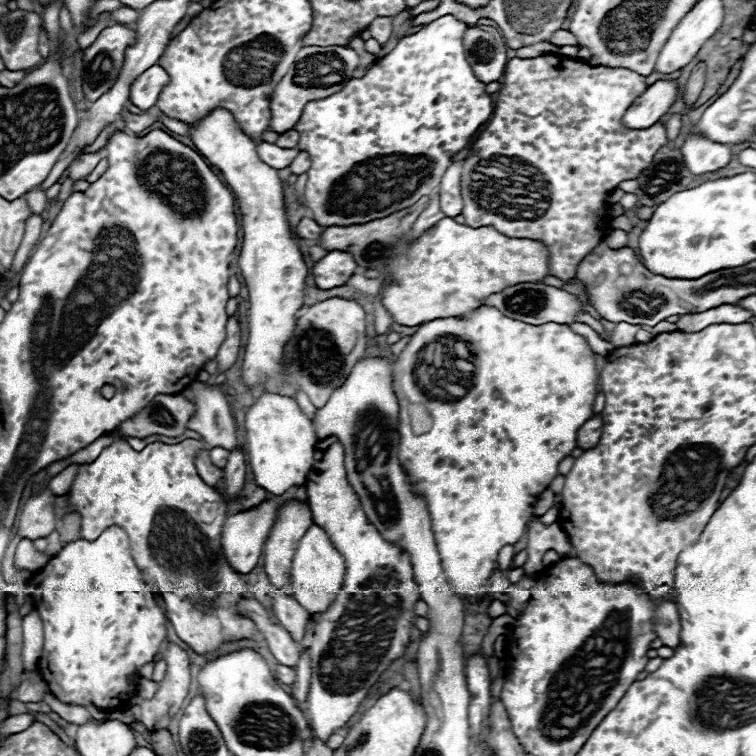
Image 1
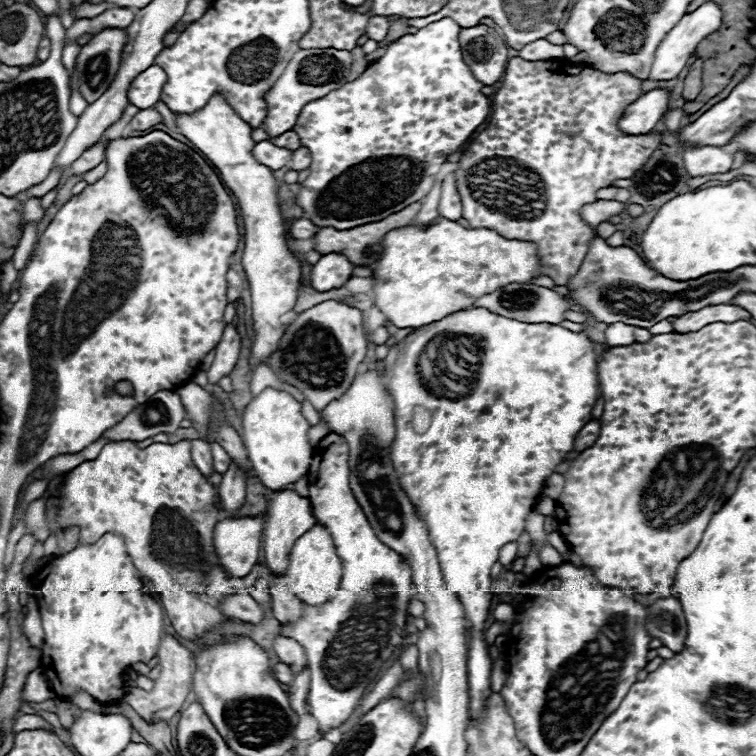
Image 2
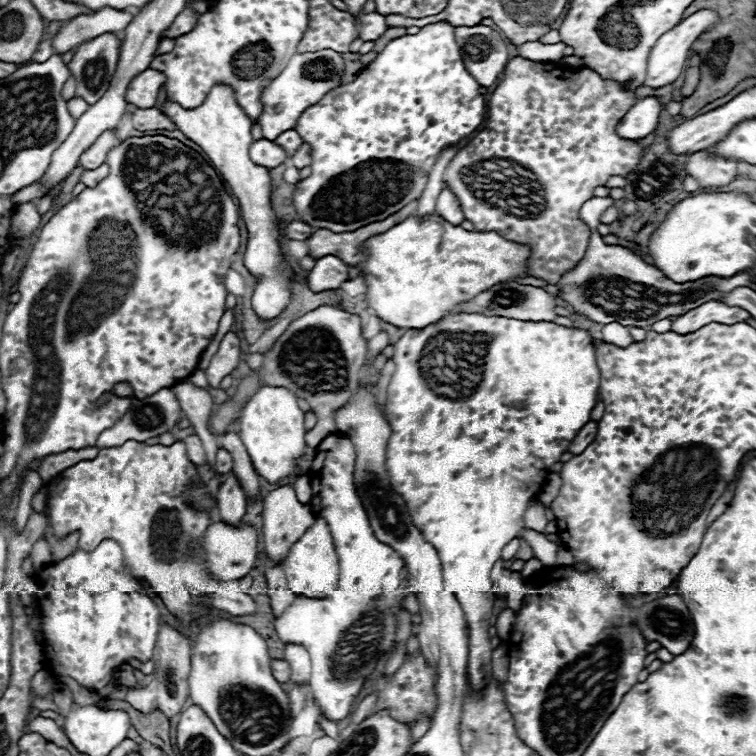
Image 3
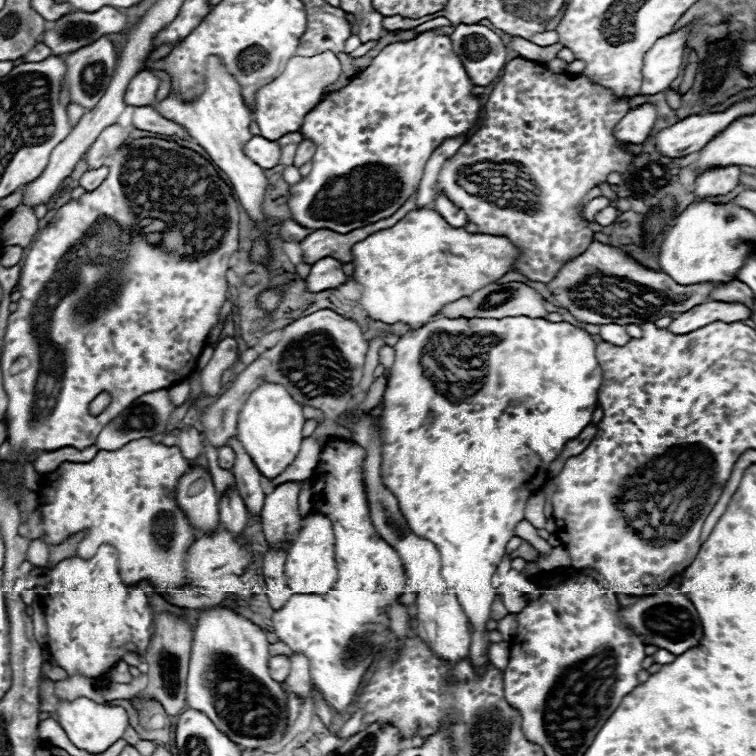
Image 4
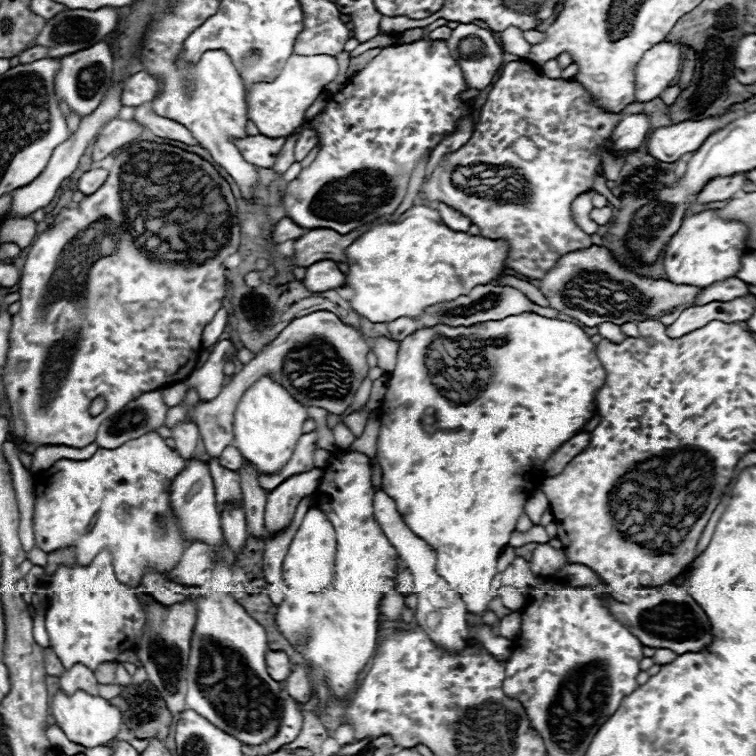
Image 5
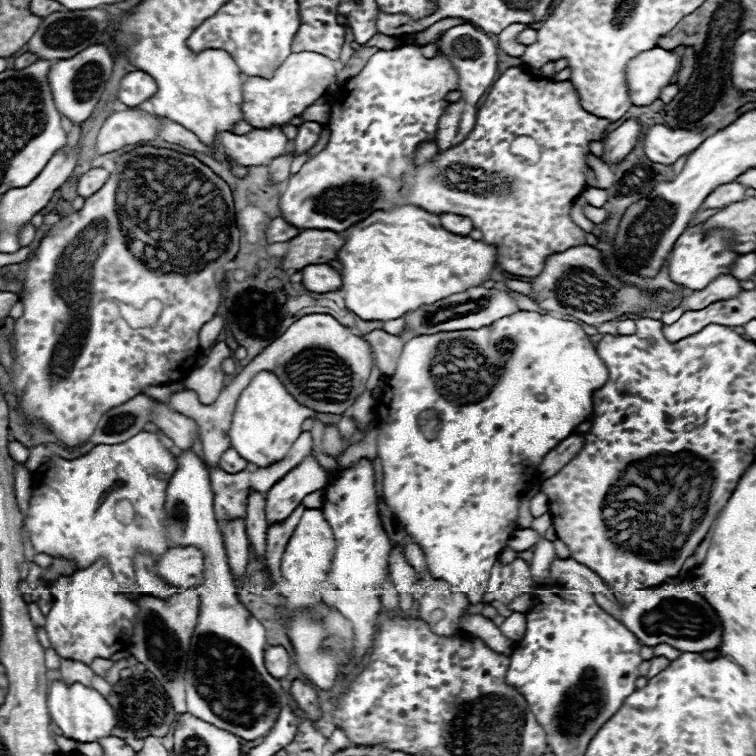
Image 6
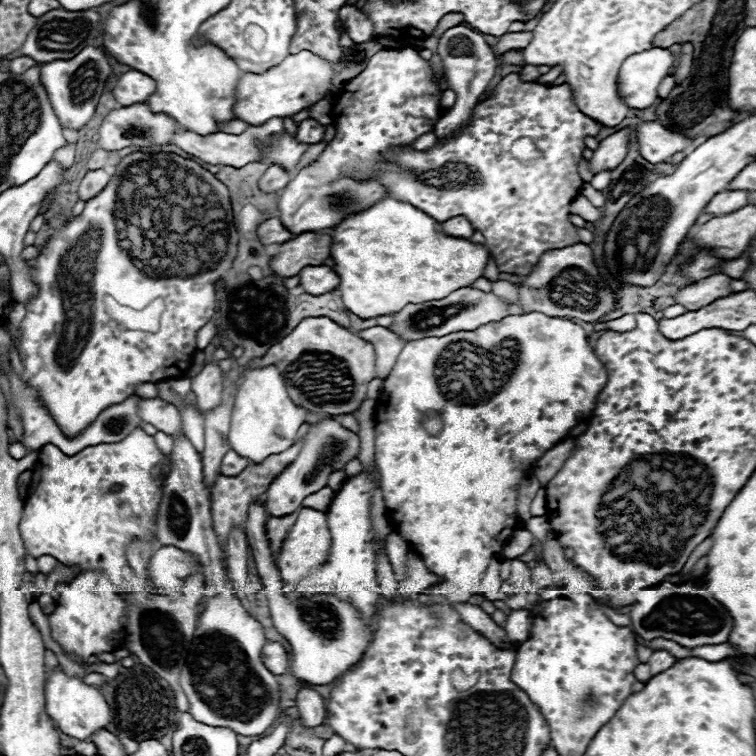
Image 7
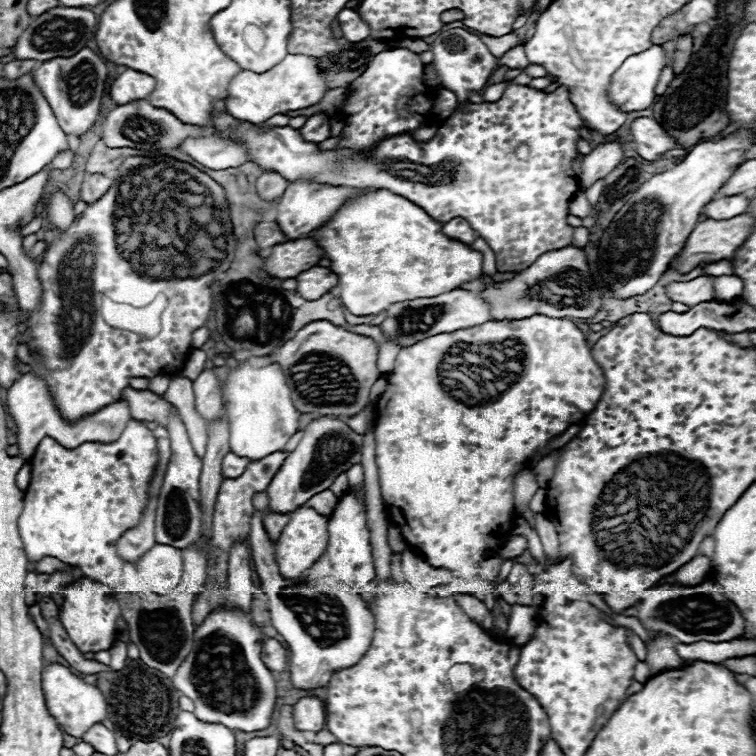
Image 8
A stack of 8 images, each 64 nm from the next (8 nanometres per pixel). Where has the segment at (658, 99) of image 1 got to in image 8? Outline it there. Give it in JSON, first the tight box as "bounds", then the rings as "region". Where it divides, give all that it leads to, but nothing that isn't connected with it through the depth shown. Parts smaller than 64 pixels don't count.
{"bounds":[578,142,622,190],"region":[[[618,142],[600,144],[594,148],[588,156],[582,160],[582,172],[578,174],[580,190],[588,190],[596,180],[604,178],[612,168],[616,168],[622,162],[622,148]]]}

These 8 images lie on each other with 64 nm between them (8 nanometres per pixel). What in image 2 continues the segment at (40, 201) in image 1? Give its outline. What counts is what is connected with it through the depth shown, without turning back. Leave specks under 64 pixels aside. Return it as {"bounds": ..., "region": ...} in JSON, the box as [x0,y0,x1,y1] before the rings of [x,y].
{"bounds":[24,198,44,224],"region":[[[30,198],[24,202],[24,224],[38,224],[44,216],[44,210],[40,208],[40,198]]]}

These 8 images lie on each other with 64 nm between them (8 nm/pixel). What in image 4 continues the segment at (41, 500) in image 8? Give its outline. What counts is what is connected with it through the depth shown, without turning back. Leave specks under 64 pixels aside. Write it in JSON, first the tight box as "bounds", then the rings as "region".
{"bounds":[38,438,196,594],"region":[[[152,438],[132,440],[118,450],[100,450],[90,462],[64,462],[58,466],[58,470],[40,476],[42,502],[38,510],[44,524],[44,534],[40,536],[40,540],[48,546],[58,546],[66,538],[80,532],[82,540],[78,544],[78,556],[86,560],[96,554],[100,544],[112,544],[118,550],[120,578],[126,584],[150,580],[162,594],[172,594],[180,590],[182,580],[186,580],[184,562],[188,548],[196,540],[188,518],[174,500],[174,486],[178,478],[188,470],[190,462],[182,456],[180,448],[152,442]]]}

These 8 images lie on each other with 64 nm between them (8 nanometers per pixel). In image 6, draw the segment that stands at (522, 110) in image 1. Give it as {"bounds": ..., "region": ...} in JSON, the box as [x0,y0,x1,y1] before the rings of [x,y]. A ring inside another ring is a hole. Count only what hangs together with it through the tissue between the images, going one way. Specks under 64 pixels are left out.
{"bounds":[402,68,608,276],"region":[[[508,68],[492,84],[486,102],[478,108],[472,132],[458,146],[438,152],[430,162],[420,168],[412,166],[412,170],[402,176],[404,198],[432,214],[452,212],[468,216],[474,228],[484,234],[484,242],[496,246],[498,268],[516,276],[538,276],[550,254],[586,244],[584,230],[570,220],[570,208],[574,198],[586,188],[584,168],[588,166],[588,144],[598,140],[608,126],[608,120],[588,114],[580,106],[578,92],[568,80],[540,80],[528,74],[526,68]],[[516,136],[532,136],[538,142],[540,162],[526,164],[510,152],[510,144]],[[480,158],[484,166],[478,168],[482,168],[484,174],[500,176],[500,186],[478,194],[450,188],[444,170],[434,168],[434,160]]]}

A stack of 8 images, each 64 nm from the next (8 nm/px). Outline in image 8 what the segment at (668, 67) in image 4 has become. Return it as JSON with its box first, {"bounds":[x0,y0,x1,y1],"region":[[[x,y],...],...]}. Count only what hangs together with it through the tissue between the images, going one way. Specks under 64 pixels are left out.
{"bounds":[608,46,668,112],"region":[[[652,46],[640,54],[624,60],[624,64],[612,74],[608,86],[608,98],[622,112],[638,112],[652,106],[662,68],[668,64],[668,56],[662,46]]]}

